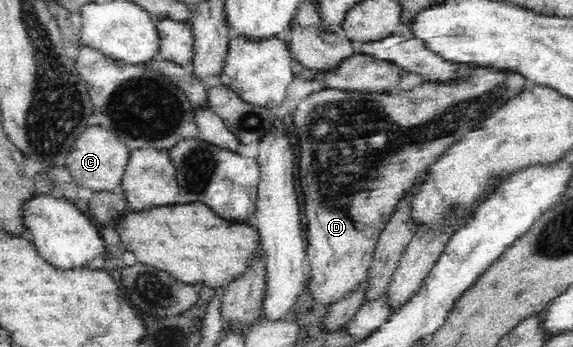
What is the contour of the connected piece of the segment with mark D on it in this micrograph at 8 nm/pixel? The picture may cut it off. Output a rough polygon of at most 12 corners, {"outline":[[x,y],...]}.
{"outline":[[468,66],[291,116],[308,287],[356,288],[406,190],[525,89]]}

